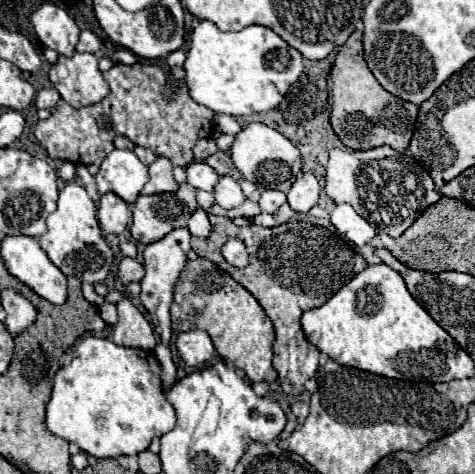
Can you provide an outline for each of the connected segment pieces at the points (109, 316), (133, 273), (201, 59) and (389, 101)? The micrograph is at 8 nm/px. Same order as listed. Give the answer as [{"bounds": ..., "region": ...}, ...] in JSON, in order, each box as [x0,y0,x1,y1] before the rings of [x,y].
[{"bounds":[99,301,117,325],"region":[[[105,301],[101,307],[99,307],[99,313],[101,313],[101,319],[107,323],[107,325],[115,325],[115,313],[117,313],[117,307],[115,303],[109,303]]]},{"bounds":[119,259,145,285],"region":[[[121,259],[119,263],[119,281],[123,285],[129,285],[129,283],[139,283],[143,279],[145,271],[143,271],[143,265],[137,261],[137,259]]]},{"bounds":[185,21,303,115],"region":[[[201,21],[191,33],[191,47],[187,49],[185,83],[195,103],[227,115],[251,115],[275,109],[289,85],[293,85],[303,71],[303,57],[289,47],[277,33],[263,25],[249,25],[243,31],[225,33],[215,23]]]},{"bounds":[331,31,419,153],"region":[[[359,31],[351,33],[347,43],[335,57],[335,63],[331,69],[331,93],[333,93],[331,127],[345,147],[373,149],[373,147],[389,145],[399,153],[403,153],[409,147],[419,107],[409,101],[397,99],[389,91],[385,91],[377,83],[377,79],[373,79],[373,73],[369,71],[363,59]]]}]

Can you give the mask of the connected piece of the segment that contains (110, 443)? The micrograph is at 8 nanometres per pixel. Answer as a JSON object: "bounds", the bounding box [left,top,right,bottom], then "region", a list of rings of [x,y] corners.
{"bounds":[47,337,175,457],"region":[[[85,337],[75,345],[73,361],[55,373],[53,393],[47,403],[47,429],[57,437],[81,447],[81,451],[93,457],[119,457],[139,455],[145,451],[153,437],[175,427],[175,409],[167,401],[161,385],[161,365],[153,351],[115,345],[107,337]]]}

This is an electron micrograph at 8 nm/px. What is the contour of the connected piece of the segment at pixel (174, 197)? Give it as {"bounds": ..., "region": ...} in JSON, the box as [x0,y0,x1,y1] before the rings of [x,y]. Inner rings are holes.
{"bounds":[131,183,199,245],"region":[[[181,183],[179,189],[175,193],[157,193],[157,195],[141,195],[135,201],[133,207],[133,223],[131,223],[131,235],[133,239],[141,241],[143,245],[155,243],[161,237],[165,237],[169,231],[179,229],[179,227],[187,227],[189,215],[199,209],[197,201],[195,201],[195,187],[189,183]]]}

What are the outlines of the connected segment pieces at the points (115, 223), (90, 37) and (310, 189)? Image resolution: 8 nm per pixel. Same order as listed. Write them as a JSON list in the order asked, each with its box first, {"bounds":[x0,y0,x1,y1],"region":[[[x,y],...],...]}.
[{"bounds":[99,193,129,235],"region":[[[107,193],[101,197],[101,205],[99,205],[99,223],[107,233],[113,235],[121,235],[127,229],[127,221],[129,221],[129,209],[127,203],[123,199],[119,199],[113,193]]]},{"bounds":[77,31,101,53],"region":[[[83,31],[81,37],[79,37],[79,43],[77,43],[77,51],[87,51],[87,53],[97,53],[101,47],[101,41],[97,39],[95,33],[91,31]]]},{"bounds":[289,173,319,213],"region":[[[311,173],[297,175],[297,179],[293,181],[289,189],[291,209],[297,213],[307,213],[313,205],[317,205],[317,201],[319,201],[319,183],[315,175]]]}]

